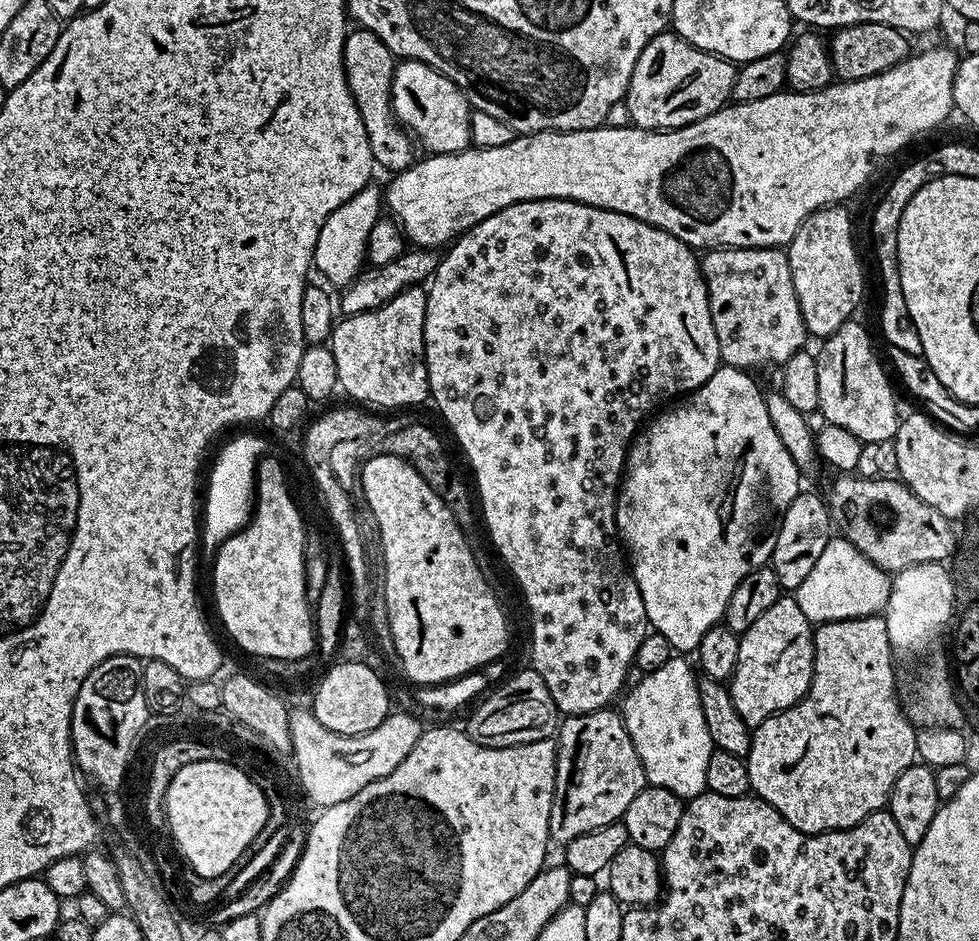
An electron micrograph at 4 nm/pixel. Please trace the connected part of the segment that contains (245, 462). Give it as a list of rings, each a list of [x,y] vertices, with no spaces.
[[[244,434],[232,439],[220,452],[210,474],[206,512],[202,514],[202,548],[215,553],[220,545],[234,533],[241,531],[254,510],[256,466],[267,453],[264,439]]]

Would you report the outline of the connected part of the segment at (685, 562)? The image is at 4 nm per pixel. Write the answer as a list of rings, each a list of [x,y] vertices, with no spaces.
[[[721,366],[702,387],[697,388],[683,402],[673,403],[668,406],[673,408],[665,407],[659,414],[653,415],[637,431],[629,447],[620,491],[616,497],[616,530],[630,557],[630,571],[642,594],[648,623],[655,631],[657,628],[664,635],[665,642],[670,647],[677,648],[680,651],[677,653],[680,654],[695,653],[699,649],[702,634],[706,634],[706,630],[723,621],[724,611],[727,610],[730,602],[730,594],[734,594],[738,582],[742,582],[742,578],[746,578],[746,574],[750,574],[755,568],[763,568],[771,561],[780,517],[790,506],[790,502],[796,497],[798,491],[797,466],[790,458],[786,446],[782,446],[778,434],[774,434],[774,426],[770,426],[770,414],[764,401],[765,393],[760,392],[759,386],[748,376],[751,375],[745,369]]]

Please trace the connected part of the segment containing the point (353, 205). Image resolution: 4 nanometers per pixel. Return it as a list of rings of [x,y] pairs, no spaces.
[[[369,186],[358,190],[354,198],[342,202],[342,206],[338,206],[338,210],[331,212],[326,222],[322,222],[322,230],[318,230],[318,242],[314,246],[312,263],[315,271],[320,271],[329,280],[329,285],[347,286],[365,267],[370,230],[374,230],[374,222],[381,219],[381,216],[381,189],[379,192],[376,186]]]

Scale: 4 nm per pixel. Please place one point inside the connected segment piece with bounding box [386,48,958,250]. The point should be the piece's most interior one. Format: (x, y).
(746, 176)

